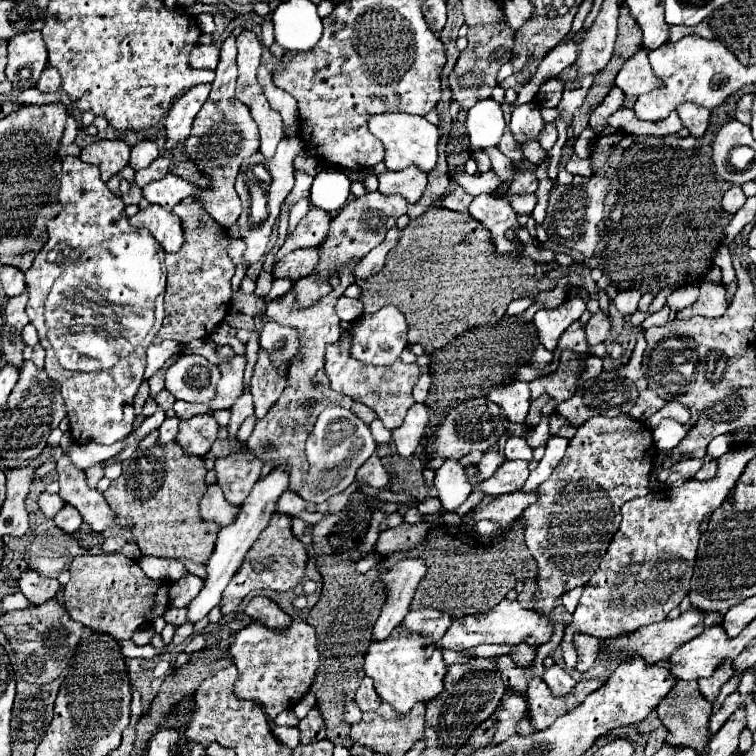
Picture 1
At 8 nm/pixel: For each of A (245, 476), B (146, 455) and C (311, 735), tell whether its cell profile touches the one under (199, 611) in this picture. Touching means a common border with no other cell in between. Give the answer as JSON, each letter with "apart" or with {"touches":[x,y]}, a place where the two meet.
{"A":{"touches":[248,494]},"B":{"touches":[214,546]},"C":"apart"}

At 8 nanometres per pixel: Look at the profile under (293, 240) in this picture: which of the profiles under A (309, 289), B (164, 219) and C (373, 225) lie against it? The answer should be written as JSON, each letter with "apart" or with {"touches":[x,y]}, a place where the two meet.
{"A":"apart","B":"apart","C":{"touches":[328,232]}}

